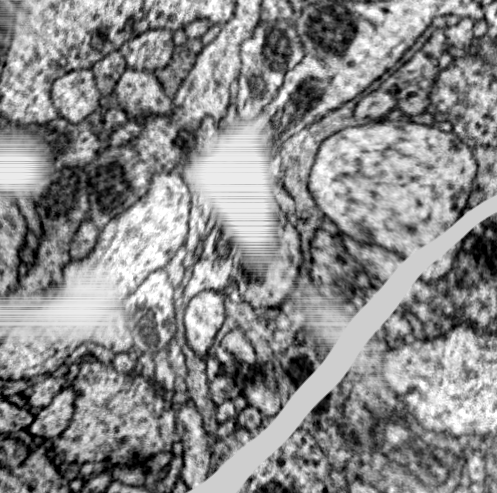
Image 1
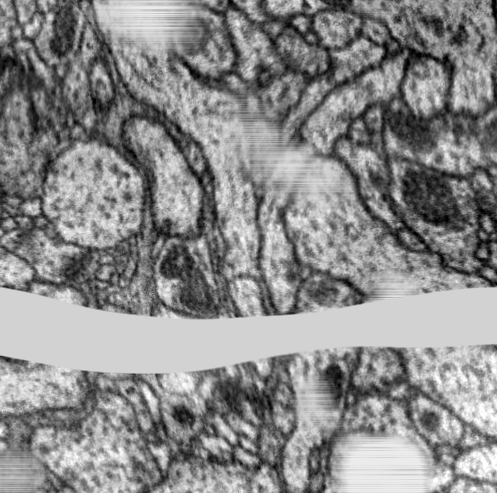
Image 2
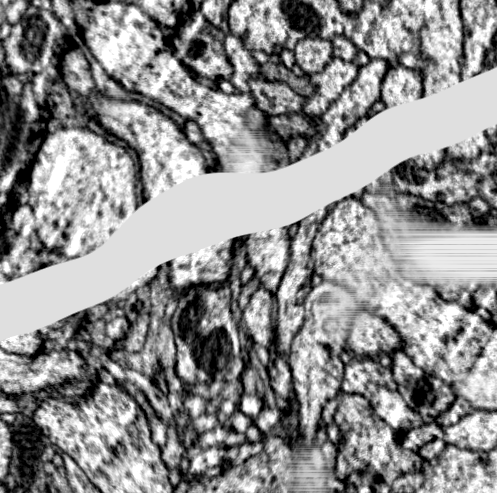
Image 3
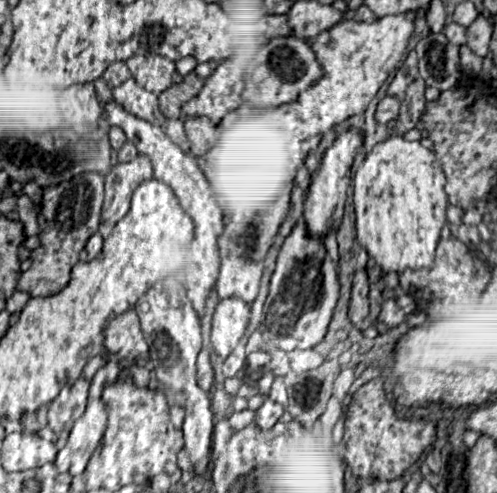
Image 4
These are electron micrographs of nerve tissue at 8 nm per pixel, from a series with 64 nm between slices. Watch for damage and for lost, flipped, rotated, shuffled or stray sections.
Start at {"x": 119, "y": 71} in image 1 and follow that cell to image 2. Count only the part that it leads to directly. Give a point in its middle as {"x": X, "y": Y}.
{"x": 376, "y": 32}

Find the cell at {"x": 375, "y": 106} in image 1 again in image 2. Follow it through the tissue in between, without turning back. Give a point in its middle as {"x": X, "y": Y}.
{"x": 101, "y": 84}

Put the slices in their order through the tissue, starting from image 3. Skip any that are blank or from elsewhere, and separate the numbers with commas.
3, 2, 4, 1

